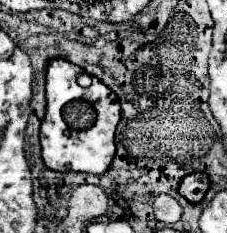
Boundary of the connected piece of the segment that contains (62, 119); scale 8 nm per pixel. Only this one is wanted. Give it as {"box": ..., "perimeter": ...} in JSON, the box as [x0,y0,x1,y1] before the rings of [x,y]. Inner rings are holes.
{"box":[41,57,121,175],"perimeter":[[[57,57],[47,65],[47,113],[41,123],[41,157],[45,165],[53,171],[69,173],[95,173],[101,175],[109,169],[115,157],[115,127],[121,119],[121,107],[117,95],[109,91],[97,77],[91,77],[87,89],[77,85],[77,75],[83,73],[81,67]],[[81,101],[81,103],[71,103]]]}

